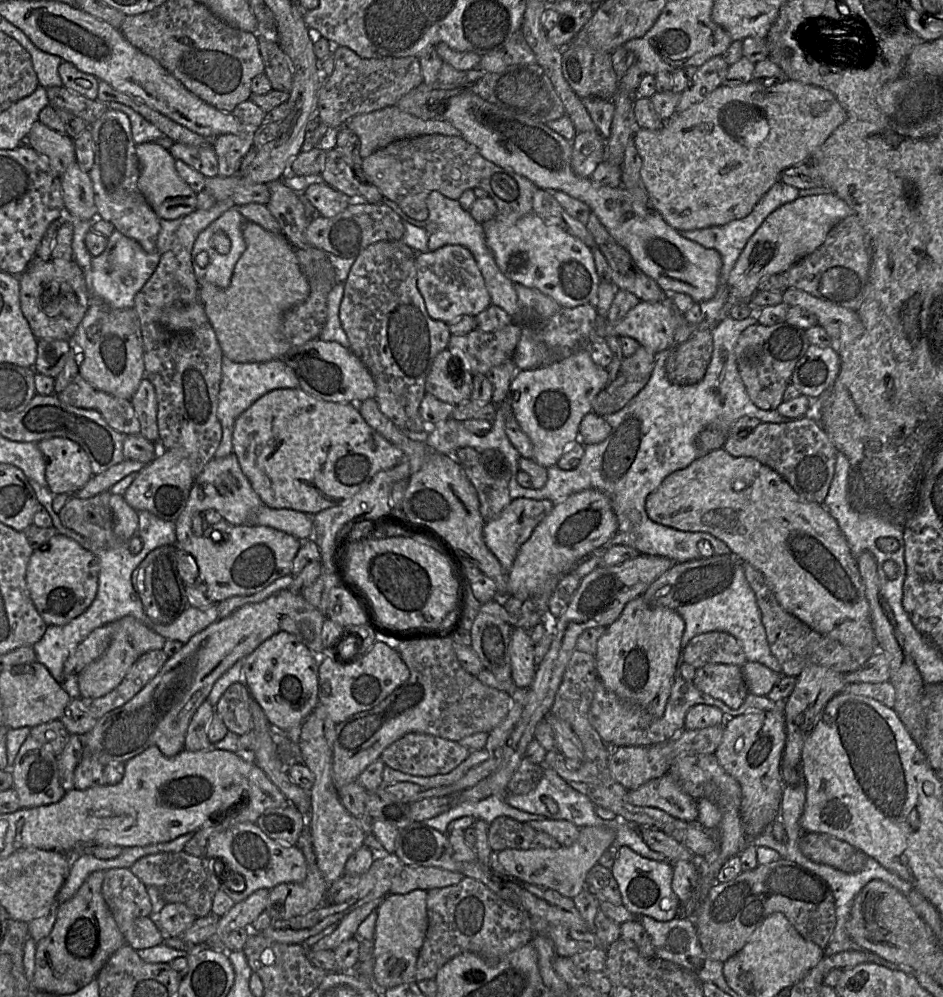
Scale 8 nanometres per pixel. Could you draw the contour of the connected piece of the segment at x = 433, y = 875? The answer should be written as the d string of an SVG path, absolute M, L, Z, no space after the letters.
M404 865L391 884L389 894L407 894L421 889L443 888L456 885L464 878L460 872L449 871L438 867Z

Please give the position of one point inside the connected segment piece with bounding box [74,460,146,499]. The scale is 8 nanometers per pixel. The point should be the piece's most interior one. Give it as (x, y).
(97, 484)

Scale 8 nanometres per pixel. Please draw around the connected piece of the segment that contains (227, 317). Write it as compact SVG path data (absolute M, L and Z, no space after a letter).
M245 221L242 224L242 235L246 249L235 265L229 287L222 289L212 284L203 284L199 287L199 300L224 357L236 363L261 363L280 359L292 346L283 333L283 314L307 298L309 285L301 272L295 248L283 234L271 233L253 222Z

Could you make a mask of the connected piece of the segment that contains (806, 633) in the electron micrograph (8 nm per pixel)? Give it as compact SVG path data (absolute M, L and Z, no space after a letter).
M743 563L742 569L755 594L769 648L781 665L783 675L797 677L805 667L810 665L826 666L840 673L852 672L860 668L878 650L878 645L865 648L848 647L813 630L780 606L759 570L748 563Z

